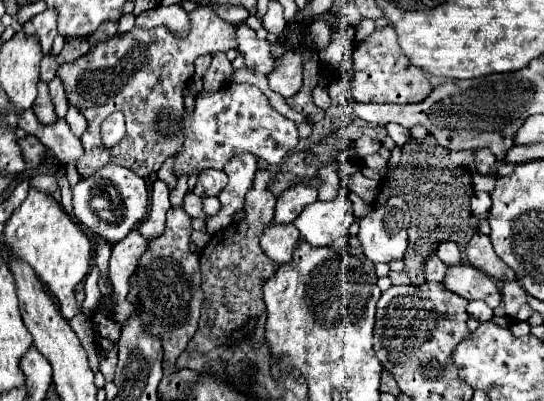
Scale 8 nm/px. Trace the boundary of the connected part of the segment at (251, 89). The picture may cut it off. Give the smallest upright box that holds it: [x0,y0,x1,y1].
[175,84,299,176]

